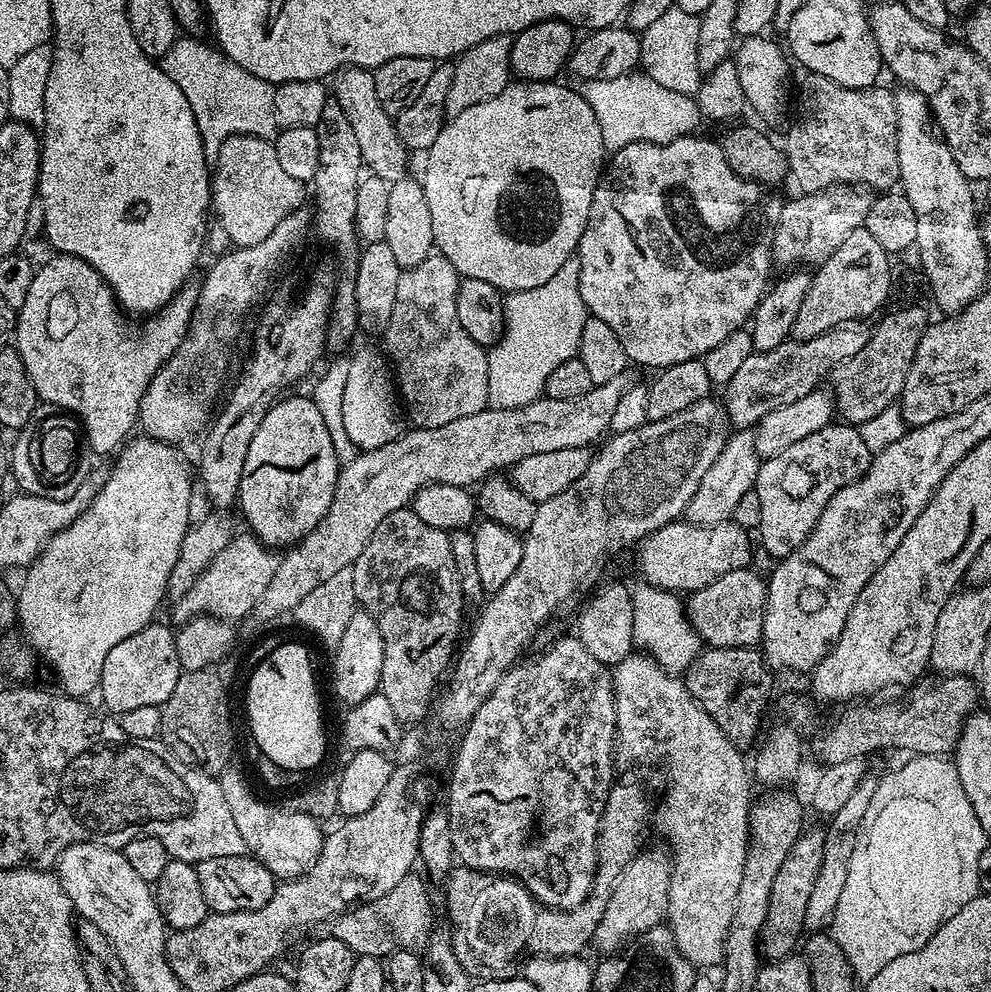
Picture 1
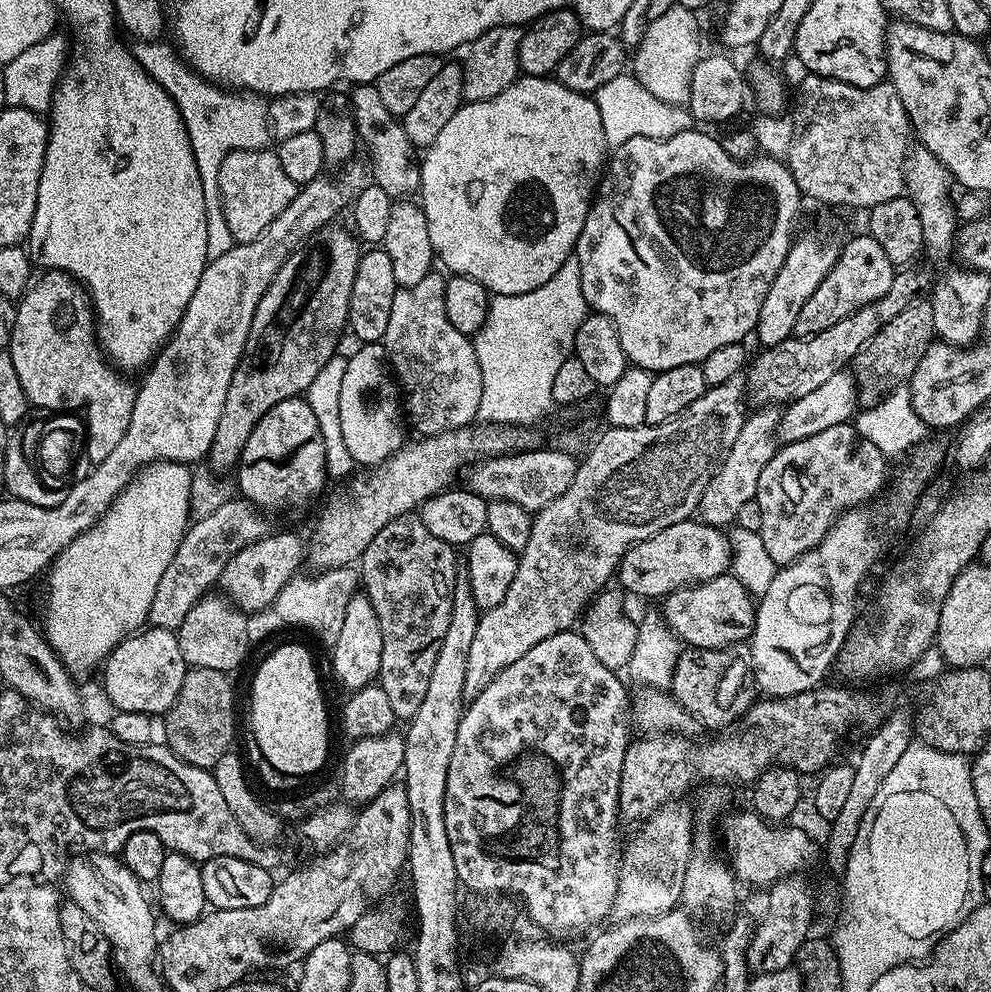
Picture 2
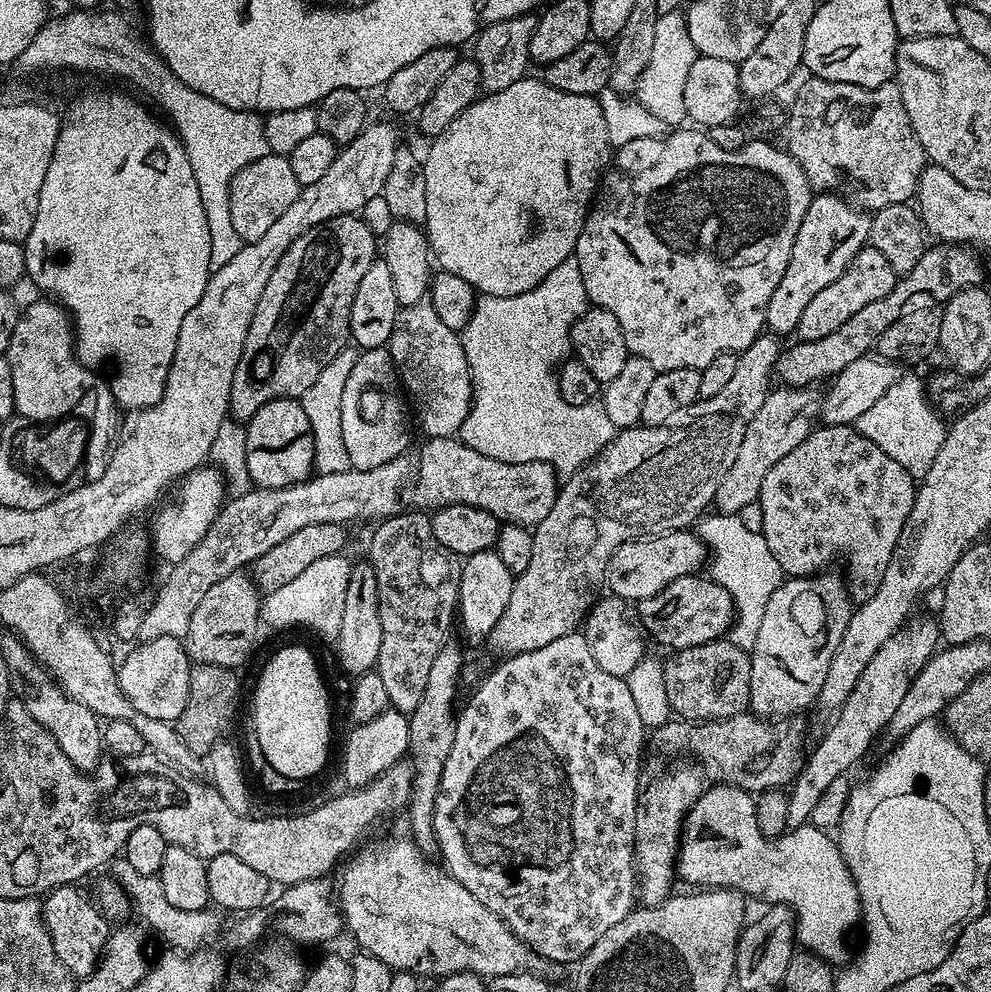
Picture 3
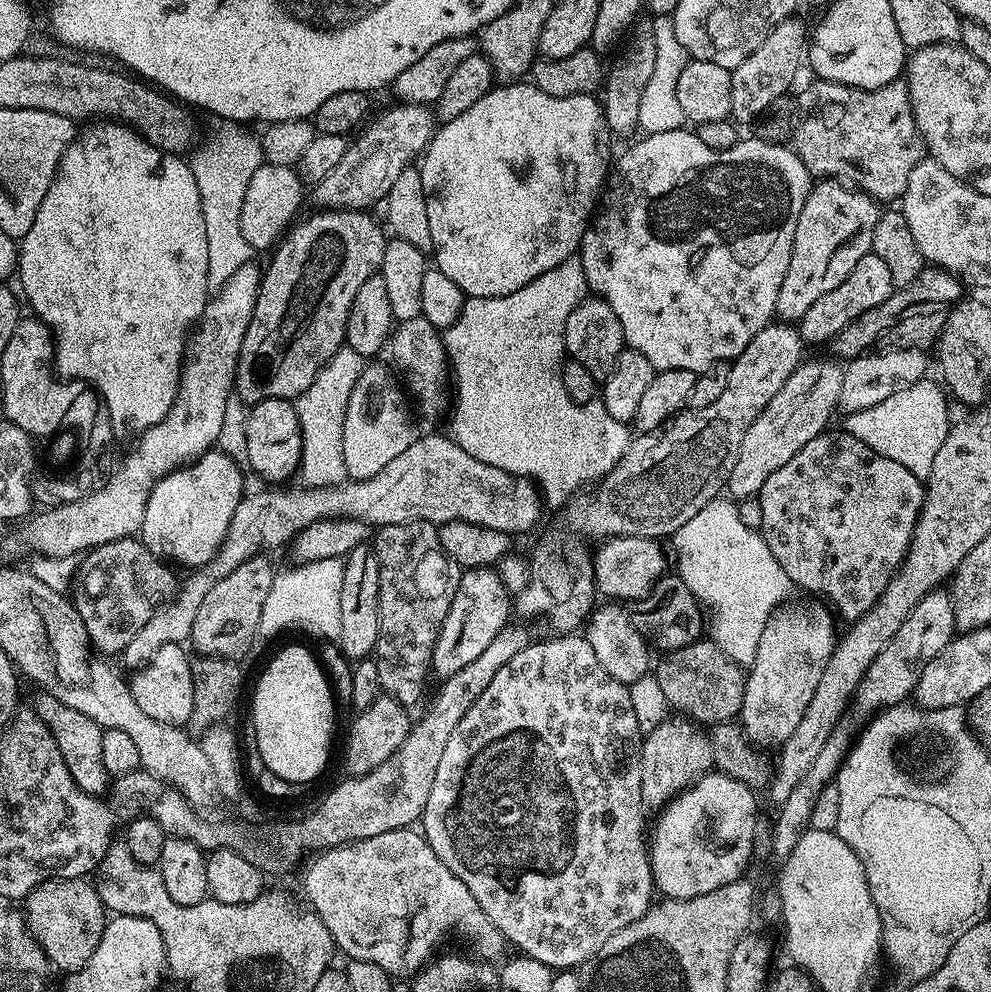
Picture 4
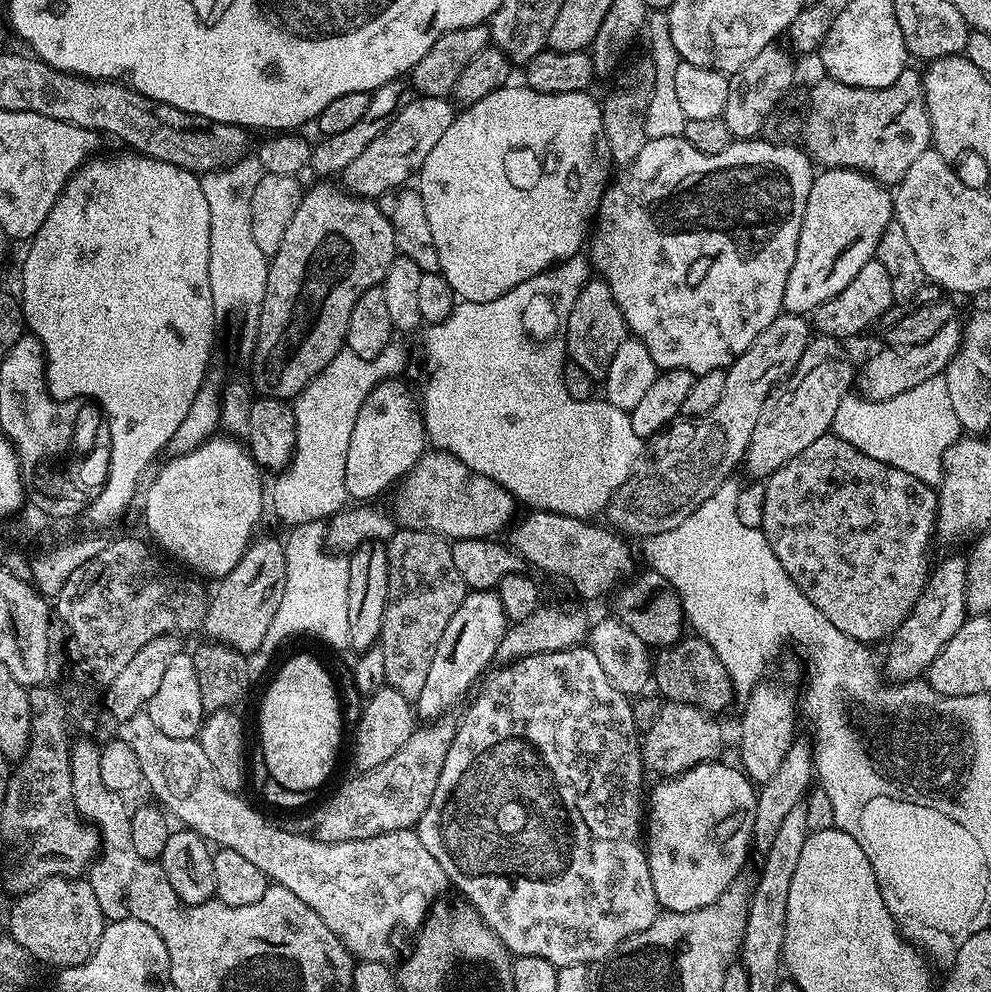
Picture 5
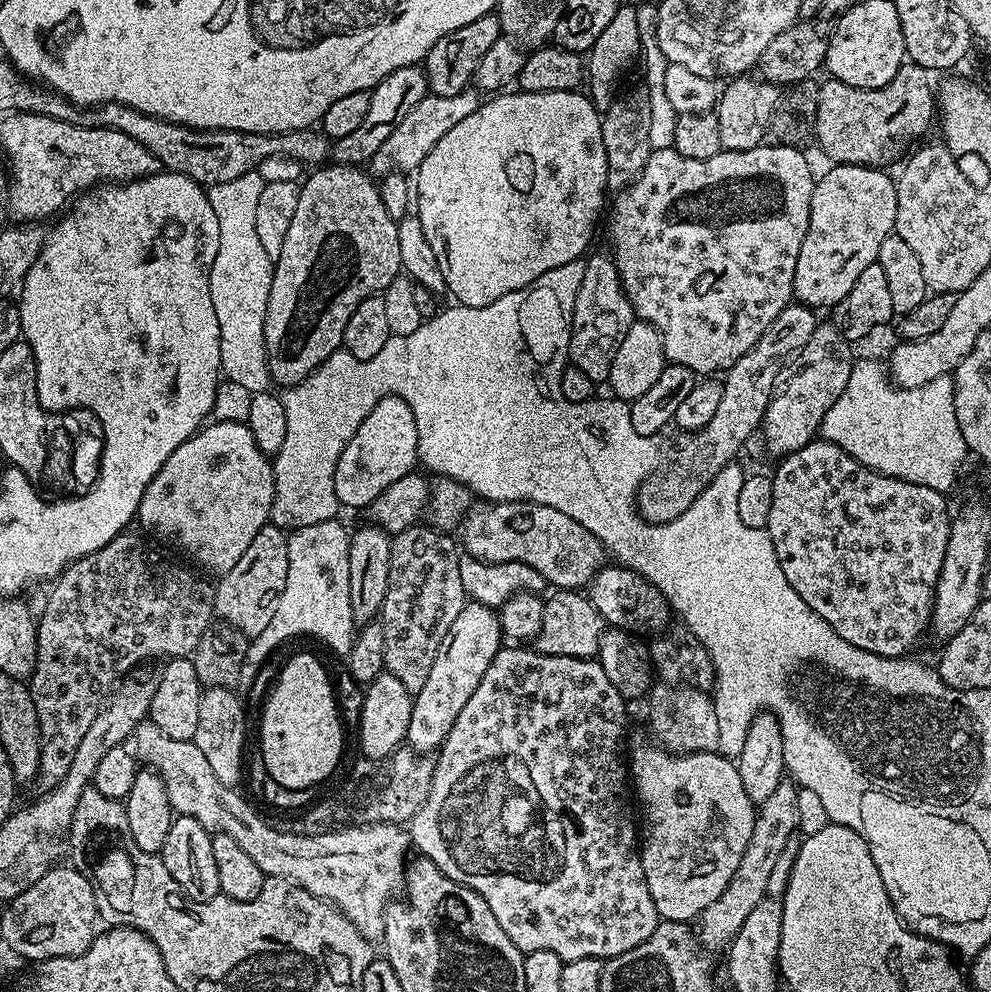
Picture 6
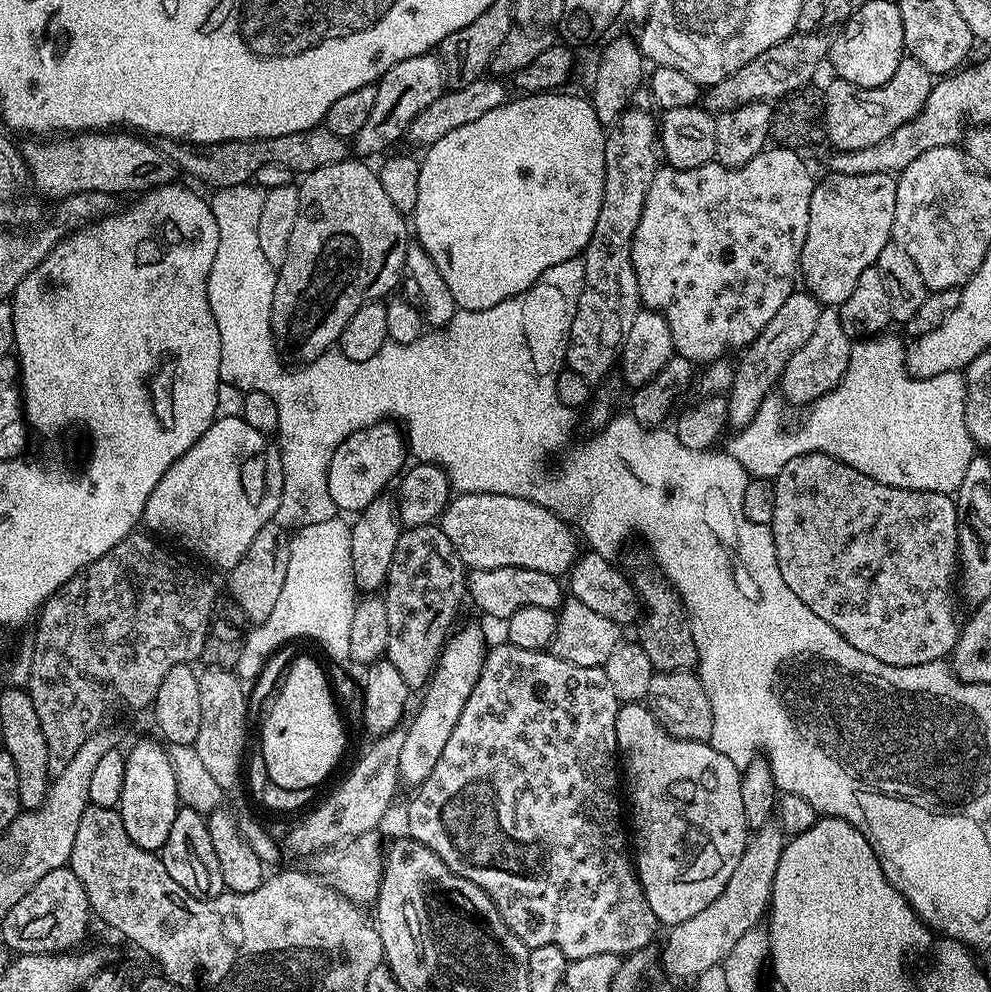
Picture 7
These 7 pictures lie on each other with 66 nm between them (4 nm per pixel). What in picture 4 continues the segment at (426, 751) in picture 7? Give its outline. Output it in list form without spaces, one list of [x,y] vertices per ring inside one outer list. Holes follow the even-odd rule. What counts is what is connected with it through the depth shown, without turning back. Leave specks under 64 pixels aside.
[[[495,567],[461,571],[454,602],[450,602],[446,622],[442,622],[442,630],[434,646],[431,671],[445,678],[458,674],[458,670],[474,662],[474,658],[478,658],[478,654],[482,654],[482,650],[486,650],[486,646],[490,646],[504,625],[509,623],[508,608],[510,612],[510,594]]]

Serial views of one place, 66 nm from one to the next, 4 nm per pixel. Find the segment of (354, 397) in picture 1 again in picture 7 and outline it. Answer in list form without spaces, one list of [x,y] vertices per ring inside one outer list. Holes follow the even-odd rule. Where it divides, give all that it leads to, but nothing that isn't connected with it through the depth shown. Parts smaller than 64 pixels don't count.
[[[395,423],[371,424],[365,431],[350,434],[350,438],[346,438],[338,450],[334,450],[328,467],[328,493],[336,509],[341,513],[359,514],[363,508],[370,506],[370,502],[374,502],[374,498],[387,489],[384,487],[401,475],[405,467],[404,456],[406,440]]]

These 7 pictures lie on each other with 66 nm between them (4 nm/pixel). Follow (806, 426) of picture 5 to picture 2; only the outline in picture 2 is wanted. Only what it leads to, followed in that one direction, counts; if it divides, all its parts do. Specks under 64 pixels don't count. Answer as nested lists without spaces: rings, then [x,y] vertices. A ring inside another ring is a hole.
[[[764,406],[745,419],[742,430],[738,430],[738,438],[734,438],[734,446],[730,446],[730,454],[722,462],[722,466],[710,478],[710,486],[706,486],[706,494],[702,494],[698,516],[703,523],[713,524],[723,529],[724,524],[732,526],[737,523],[738,510],[746,502],[756,499],[758,478],[762,478],[762,470],[766,470],[766,462],[774,458],[778,447],[778,429],[780,412],[775,407]]]

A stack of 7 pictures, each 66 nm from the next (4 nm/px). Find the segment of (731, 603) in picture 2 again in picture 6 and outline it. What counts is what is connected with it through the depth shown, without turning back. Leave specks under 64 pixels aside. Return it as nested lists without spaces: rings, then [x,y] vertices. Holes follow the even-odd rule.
[[[615,567],[601,568],[591,584],[587,585],[586,595],[594,606],[594,610],[598,610],[598,614],[602,614],[605,625],[621,628],[623,632],[633,634],[644,634],[640,632],[663,633],[669,627],[670,609],[668,599],[662,594],[662,590],[658,590],[658,586],[654,586],[646,577],[640,576],[631,568]]]

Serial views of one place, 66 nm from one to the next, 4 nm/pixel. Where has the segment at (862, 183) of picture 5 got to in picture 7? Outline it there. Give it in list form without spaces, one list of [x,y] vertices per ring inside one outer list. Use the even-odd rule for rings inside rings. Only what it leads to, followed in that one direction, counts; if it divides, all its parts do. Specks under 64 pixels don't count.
[[[832,172],[817,183],[810,198],[810,226],[800,255],[799,275],[804,276],[803,287],[811,292],[821,305],[839,306],[854,294],[862,270],[875,265],[882,246],[892,240],[895,175],[838,174]]]

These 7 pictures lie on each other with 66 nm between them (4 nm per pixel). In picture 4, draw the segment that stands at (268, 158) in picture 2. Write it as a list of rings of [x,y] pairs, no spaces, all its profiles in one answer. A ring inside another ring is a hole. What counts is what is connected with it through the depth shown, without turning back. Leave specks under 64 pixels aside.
[[[265,162],[258,170],[254,170],[250,186],[246,186],[246,198],[242,202],[242,235],[253,250],[271,249],[293,223],[300,203],[306,200],[306,188],[304,192],[303,186],[302,177],[295,167]]]

